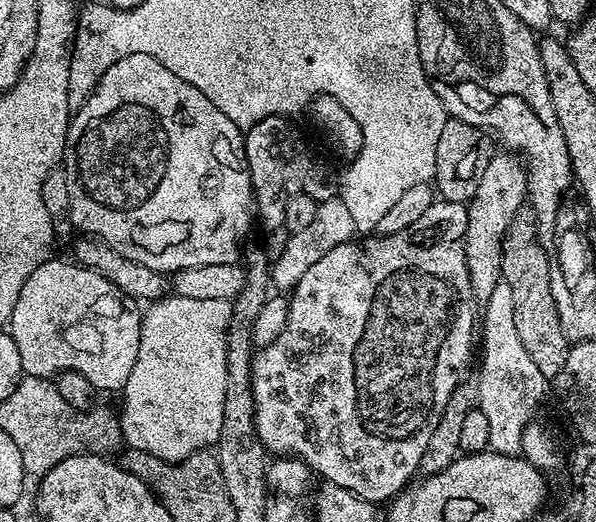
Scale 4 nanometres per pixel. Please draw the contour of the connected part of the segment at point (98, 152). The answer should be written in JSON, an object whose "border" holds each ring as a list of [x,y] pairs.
{"border":[[[134,52],[130,56],[122,56],[100,78],[100,83],[90,92],[90,96],[72,115],[68,124],[68,135],[64,141],[64,157],[62,169],[66,188],[70,192],[70,216],[72,225],[77,231],[104,242],[114,252],[126,256],[126,260],[134,260],[146,268],[157,272],[175,272],[182,268],[198,268],[202,264],[230,264],[241,257],[242,247],[249,237],[248,225],[254,222],[254,202],[252,206],[253,171],[248,169],[248,161],[244,155],[244,134],[239,126],[226,116],[226,112],[218,112],[194,84],[174,76],[170,68],[166,68],[157,58],[142,52]]]}

